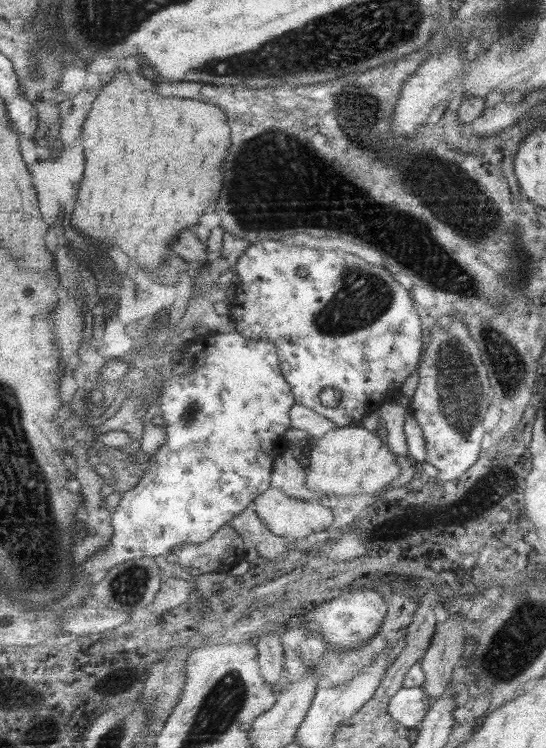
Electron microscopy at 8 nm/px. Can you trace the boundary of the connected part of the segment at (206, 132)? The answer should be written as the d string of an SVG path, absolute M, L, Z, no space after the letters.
M121 72L113 82L106 83L95 99L92 111L85 118L81 138L87 163L72 213L72 227L101 248L95 255L88 253L88 261L105 267L114 265L109 257L113 248L118 248L129 258L126 274L121 274L116 267L111 270L113 289L110 292L114 294L125 280L133 282L135 293L143 292L143 284L137 277L139 270L153 278L151 275L172 252L177 235L199 224L209 206L218 203L219 192L223 190L221 166L232 146L232 128L229 128L226 112L210 102L165 98L155 94L153 88L139 90L133 86L131 78Z

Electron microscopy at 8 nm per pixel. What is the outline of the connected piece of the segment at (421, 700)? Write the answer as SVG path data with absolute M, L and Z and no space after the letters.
M424 687L403 688L391 700L389 713L407 728L419 729L433 705Z

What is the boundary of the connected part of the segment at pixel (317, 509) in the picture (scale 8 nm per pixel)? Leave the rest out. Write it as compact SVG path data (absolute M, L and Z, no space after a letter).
M269 488L255 500L255 511L264 520L266 525L279 536L311 540L311 534L324 534L334 523L332 508L324 504L291 498L280 488Z

